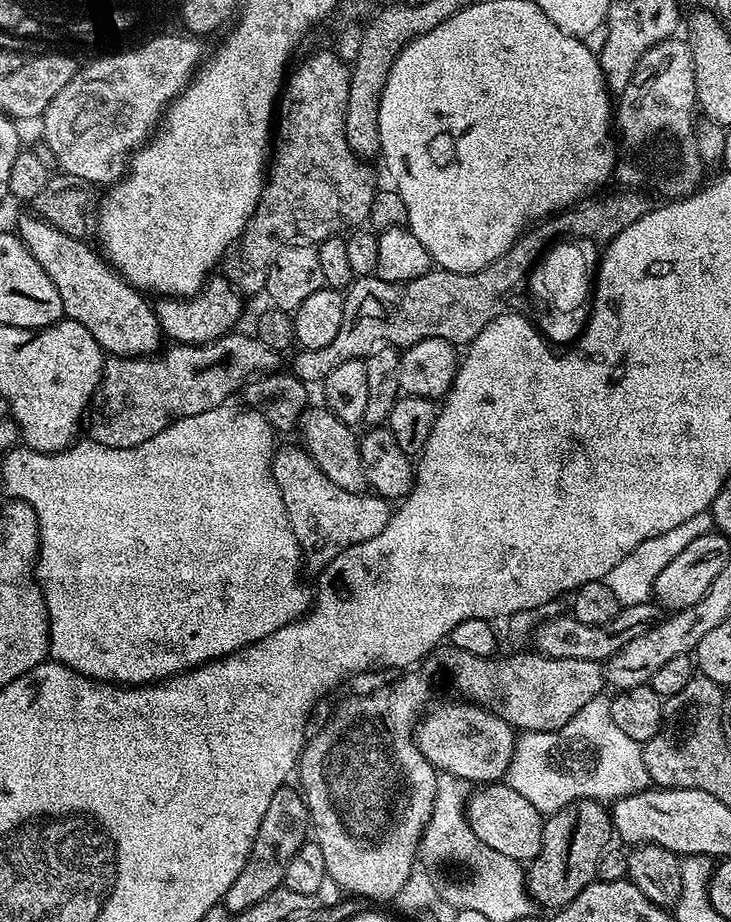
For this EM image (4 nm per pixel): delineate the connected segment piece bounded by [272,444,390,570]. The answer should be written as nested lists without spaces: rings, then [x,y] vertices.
[[[292,444],[277,447],[272,454],[272,473],[286,506],[288,525],[294,530],[307,567],[309,564],[315,570],[323,570],[344,549],[382,534],[390,515],[389,501],[375,494],[350,494],[350,490],[334,486],[303,447],[296,445],[295,448]]]

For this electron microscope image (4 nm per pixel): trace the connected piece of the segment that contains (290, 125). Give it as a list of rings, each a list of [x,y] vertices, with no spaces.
[[[335,51],[318,52],[309,60],[298,64],[287,77],[278,101],[278,123],[274,128],[274,147],[270,152],[270,167],[266,172],[260,205],[248,219],[248,224],[244,227],[244,235],[227,253],[222,264],[223,275],[227,276],[237,292],[241,294],[263,293],[267,289],[268,271],[282,246],[287,246],[293,241],[319,242],[325,240],[327,236],[343,233],[344,227],[352,230],[363,225],[368,219],[370,206],[378,191],[371,170],[364,165],[367,163],[353,154],[344,133],[351,67]]]

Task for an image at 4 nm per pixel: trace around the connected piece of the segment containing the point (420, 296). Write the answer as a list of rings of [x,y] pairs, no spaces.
[[[643,191],[625,192],[624,197],[608,196],[605,200],[581,203],[529,227],[519,240],[512,243],[510,250],[506,250],[506,254],[477,272],[447,272],[445,268],[436,268],[422,274],[422,278],[401,284],[380,280],[375,274],[355,277],[346,289],[342,327],[334,342],[330,342],[330,346],[322,346],[322,350],[297,351],[291,371],[297,379],[315,386],[324,381],[334,366],[342,366],[342,362],[351,360],[365,361],[374,350],[403,350],[426,338],[442,338],[454,346],[471,344],[478,334],[482,334],[484,327],[500,315],[505,307],[504,299],[529,279],[529,273],[553,242],[588,239],[604,246],[618,238],[626,226],[638,222],[638,218],[648,212],[650,201],[640,193]]]

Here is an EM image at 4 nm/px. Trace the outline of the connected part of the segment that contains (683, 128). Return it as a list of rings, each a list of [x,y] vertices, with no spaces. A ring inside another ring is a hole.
[[[676,38],[672,52],[676,54],[668,66],[650,72],[650,76],[642,82],[630,82],[630,86],[619,93],[618,144],[623,152],[614,174],[617,181],[628,184],[624,186],[636,188],[652,182],[653,190],[661,192],[664,198],[680,200],[701,187],[706,164],[698,154],[696,141],[698,105],[694,58],[689,41]]]

